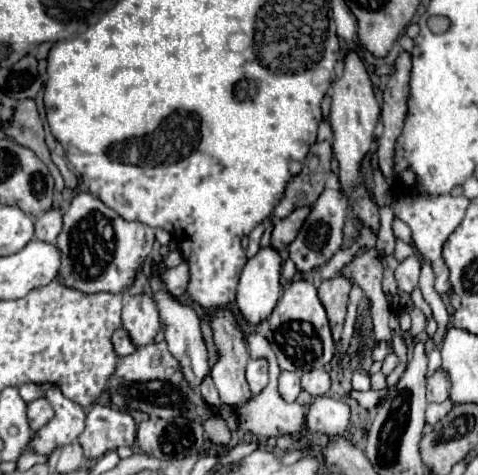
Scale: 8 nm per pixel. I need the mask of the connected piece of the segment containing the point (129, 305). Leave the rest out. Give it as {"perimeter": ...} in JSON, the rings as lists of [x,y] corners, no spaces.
{"perimeter":[[[137,294],[125,300],[123,304],[123,328],[129,332],[135,346],[149,344],[161,330],[161,318],[157,304],[147,294]]]}

